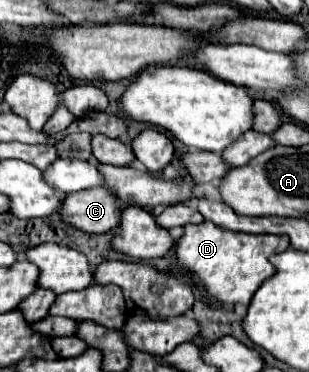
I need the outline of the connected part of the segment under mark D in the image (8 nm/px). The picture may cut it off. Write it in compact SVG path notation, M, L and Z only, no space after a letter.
M211 221L199 225L185 225L181 239L175 243L175 255L183 269L197 275L205 291L225 305L247 305L257 291L259 283L269 279L275 269L269 263L273 253L283 253L289 247L285 235L249 235L231 233L215 227Z

